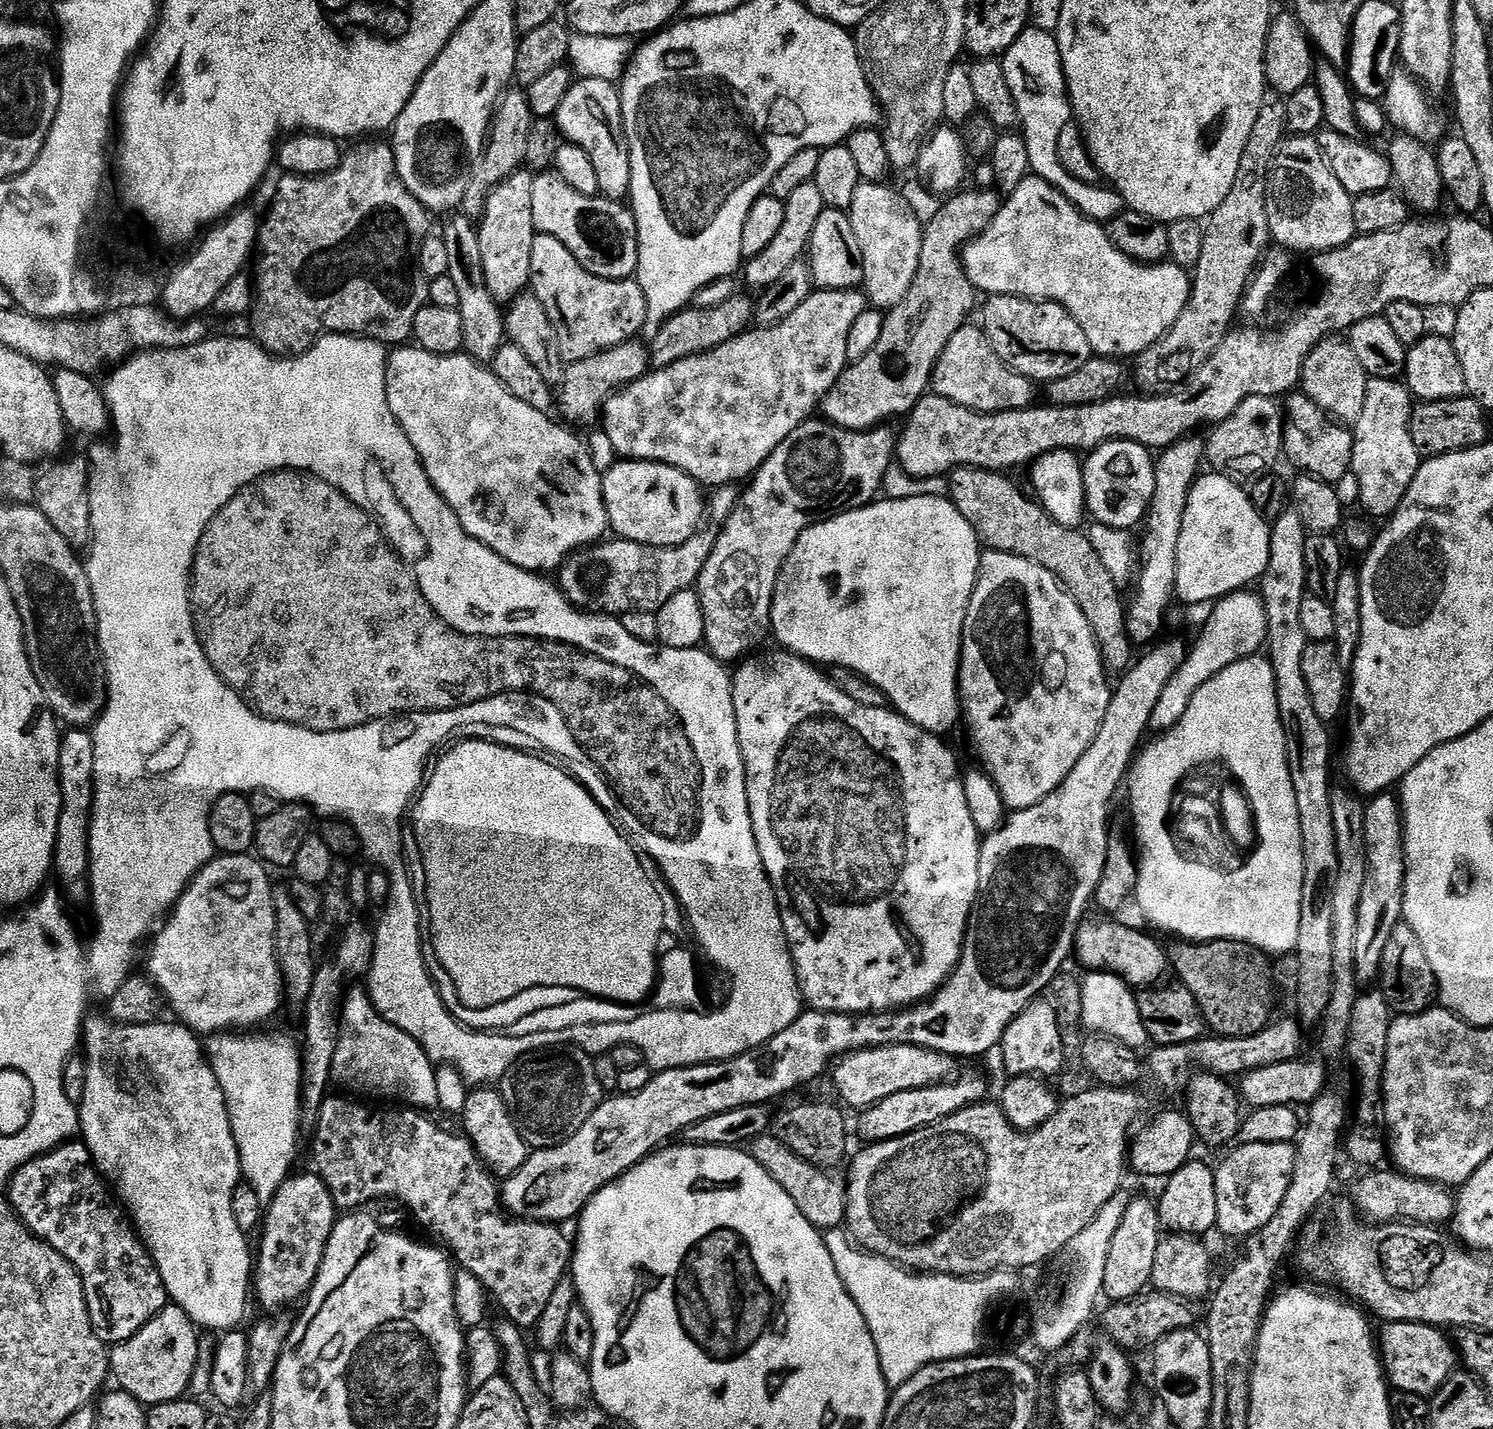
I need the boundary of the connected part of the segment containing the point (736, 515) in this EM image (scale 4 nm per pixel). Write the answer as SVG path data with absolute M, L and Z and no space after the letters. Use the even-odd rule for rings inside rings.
M809 418L798 426L798 430L794 430L790 434L790 438L786 438L786 442L782 442L776 447L774 454L770 454L770 458L766 458L764 465L761 468L757 468L751 479L747 481L746 487L748 489L745 487L741 491L740 501L734 506L734 510L730 514L730 518L724 523L723 528L719 529L714 550L702 570L700 579L696 581L695 587L695 591L700 597L702 614L704 615L704 644L707 651L711 652L712 657L717 662L724 662L724 660L743 661L749 654L755 653L752 651L764 639L769 639L772 627L772 595L780 577L780 567L782 567L788 555L794 550L794 546L801 534L810 526L821 524L823 520L829 520L832 516L839 516L842 512L852 512L855 508L865 508L867 504L873 503L877 499L876 491L883 486L884 479L888 476L888 467L894 464L896 454L898 436L895 431L892 433L890 429L891 427L881 426L870 428L866 432L855 432L854 430L846 430L845 428L834 426L823 418Z

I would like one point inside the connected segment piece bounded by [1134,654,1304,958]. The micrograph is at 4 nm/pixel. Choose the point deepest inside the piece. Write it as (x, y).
(1234, 716)

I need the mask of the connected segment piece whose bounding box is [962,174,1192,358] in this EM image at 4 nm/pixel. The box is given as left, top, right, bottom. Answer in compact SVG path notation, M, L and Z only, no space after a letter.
M1029 174L1001 203L1000 213L994 218L992 225L976 239L970 241L964 246L962 253L964 269L974 285L977 293L987 294L988 296L1022 296L1026 300L1047 300L1054 304L1060 304L1067 312L1086 330L1086 338L1090 338L1090 346L1093 353L1098 356L1115 356L1117 358L1135 358L1140 353L1145 352L1154 342L1158 342L1163 336L1171 330L1174 322L1186 310L1186 302L1192 293L1192 278L1187 268L1180 268L1171 262L1161 262L1158 264L1139 264L1132 260L1122 250L1114 246L1114 242L1108 236L1108 229L1099 220L1091 220L1088 216L1083 216L1075 206L1067 200L1062 193L1054 186L1050 186L1042 178Z

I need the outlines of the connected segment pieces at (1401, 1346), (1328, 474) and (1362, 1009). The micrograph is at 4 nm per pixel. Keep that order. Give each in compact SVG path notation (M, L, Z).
M1393 1320L1378 1332L1378 1351L1384 1366L1385 1377L1393 1389L1406 1394L1429 1398L1444 1385L1446 1378L1458 1371L1456 1345L1445 1329L1434 1324Z
M1296 390L1283 405L1284 450L1283 455L1301 473L1325 480L1335 486L1347 472L1352 471L1353 433L1343 423L1323 412L1303 391Z
M1378 990L1361 991L1354 1002L1354 1010L1350 1010L1346 1060L1352 1063L1352 1072L1360 1079L1360 1101L1354 1104L1354 1116L1355 1119L1357 1116L1364 1126L1372 1126L1372 1123L1378 1120L1378 1109L1382 1104L1382 1081L1386 1070L1386 1045L1390 1043L1393 1019L1391 1006Z

